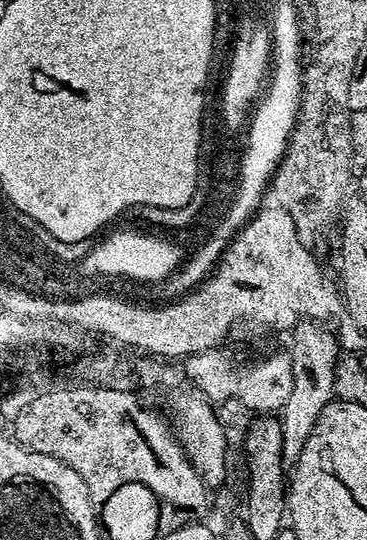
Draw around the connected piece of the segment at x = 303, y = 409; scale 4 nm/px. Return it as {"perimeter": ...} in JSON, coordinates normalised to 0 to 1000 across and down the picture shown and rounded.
{"perimeter":[[[828,593],[796,611],[793,624],[798,624],[798,646],[793,644],[798,715],[793,731],[782,737],[782,750],[760,763],[771,806],[766,859],[779,865],[809,859],[815,843],[826,843],[826,820],[837,820],[837,806],[847,806],[880,754],[891,754],[899,743],[910,741],[907,711],[924,667],[918,619],[883,600]]]}

